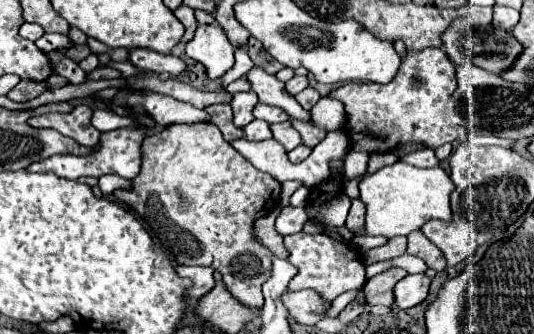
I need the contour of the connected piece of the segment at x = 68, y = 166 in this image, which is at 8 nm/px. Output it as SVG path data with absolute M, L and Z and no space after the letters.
M135 125L131 129L115 129L109 133L101 133L101 145L95 153L87 157L75 157L75 155L55 155L47 161L33 163L25 171L37 171L37 173L55 173L63 179L79 179L79 177L101 177L101 175L119 175L123 179L133 179L139 173L141 165L141 141L145 137L145 129L141 125Z

